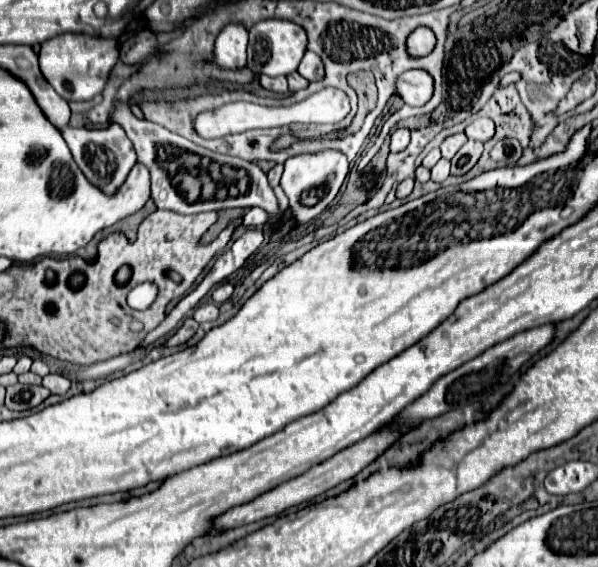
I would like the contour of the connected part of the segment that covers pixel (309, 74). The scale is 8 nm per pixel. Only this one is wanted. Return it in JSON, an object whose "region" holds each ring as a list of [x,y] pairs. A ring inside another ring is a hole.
{"region":[[[308,50],[308,52],[304,54],[300,66],[298,66],[298,72],[300,72],[306,80],[310,80],[310,82],[320,80],[320,78],[324,76],[324,68],[322,68],[322,60],[320,60],[320,56]]]}

